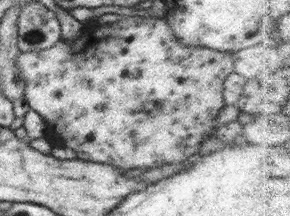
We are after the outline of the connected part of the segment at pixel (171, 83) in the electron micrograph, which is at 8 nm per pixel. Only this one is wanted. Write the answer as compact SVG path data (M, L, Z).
M122 16L105 19L98 22L85 24L81 34L71 42L64 37L54 46L44 50L32 52L19 51L16 58L18 77L24 81L23 100L28 103L50 126L54 126L59 134L62 146L72 148L77 153L77 158L83 161L92 161L109 164L123 170L132 168L156 168L163 164L184 162L192 154L199 152L199 145L208 136L214 134L218 112L226 105L223 99L224 81L230 74L247 64L243 59L235 56L230 51L212 50L206 47L187 47L176 38L172 27L164 18Z

